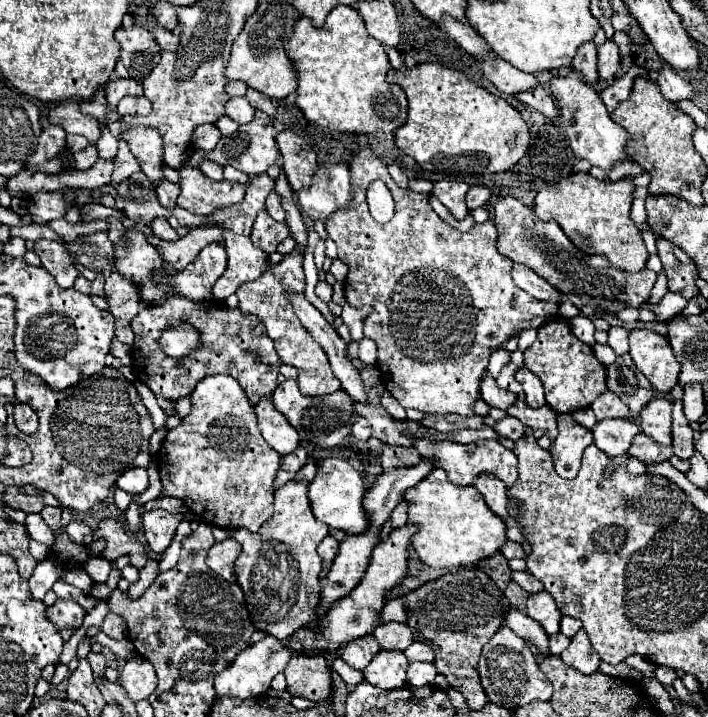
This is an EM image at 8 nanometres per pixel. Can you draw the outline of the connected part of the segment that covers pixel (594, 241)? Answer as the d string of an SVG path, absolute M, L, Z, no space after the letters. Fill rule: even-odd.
M578 172L562 178L556 184L544 186L534 200L534 212L540 220L556 220L568 234L572 244L586 254L606 256L614 268L626 272L638 272L646 268L648 250L640 236L640 230L630 218L630 204L634 194L632 178L618 182L596 180L588 172Z

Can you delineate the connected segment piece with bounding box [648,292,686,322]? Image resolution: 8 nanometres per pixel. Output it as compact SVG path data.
M668 292L658 304L650 304L648 310L654 312L654 320L656 322L668 322L674 314L678 314L680 310L684 310L686 304L682 304L682 296L680 294L672 294Z

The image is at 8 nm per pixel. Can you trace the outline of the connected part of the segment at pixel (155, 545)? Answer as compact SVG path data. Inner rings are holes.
M164 510L144 512L142 528L144 528L144 536L146 536L146 542L152 548L152 552L162 554L170 546L180 520L182 520L182 514L174 516L174 514L168 514Z

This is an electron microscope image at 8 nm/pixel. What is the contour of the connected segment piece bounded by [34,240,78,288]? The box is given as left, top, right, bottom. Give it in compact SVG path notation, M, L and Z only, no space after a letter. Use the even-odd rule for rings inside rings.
M38 240L34 252L40 256L42 266L56 278L60 288L72 288L74 280L78 278L78 270L72 264L68 250L60 242L52 240Z

